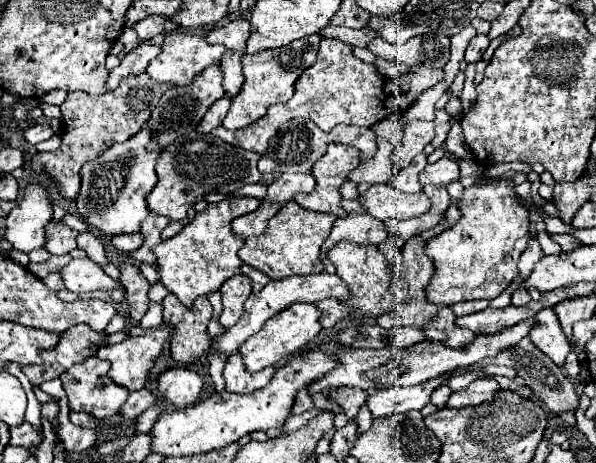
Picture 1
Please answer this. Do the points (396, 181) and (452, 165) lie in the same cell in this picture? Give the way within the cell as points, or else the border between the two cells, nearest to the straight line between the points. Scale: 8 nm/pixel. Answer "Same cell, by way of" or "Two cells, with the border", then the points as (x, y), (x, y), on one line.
Two cells, with the border (423, 187), (422, 183), (419, 181), (419, 175), (420, 172), (422, 172), (422, 170), (424, 170), (424, 168), (427, 166), (427, 163)

